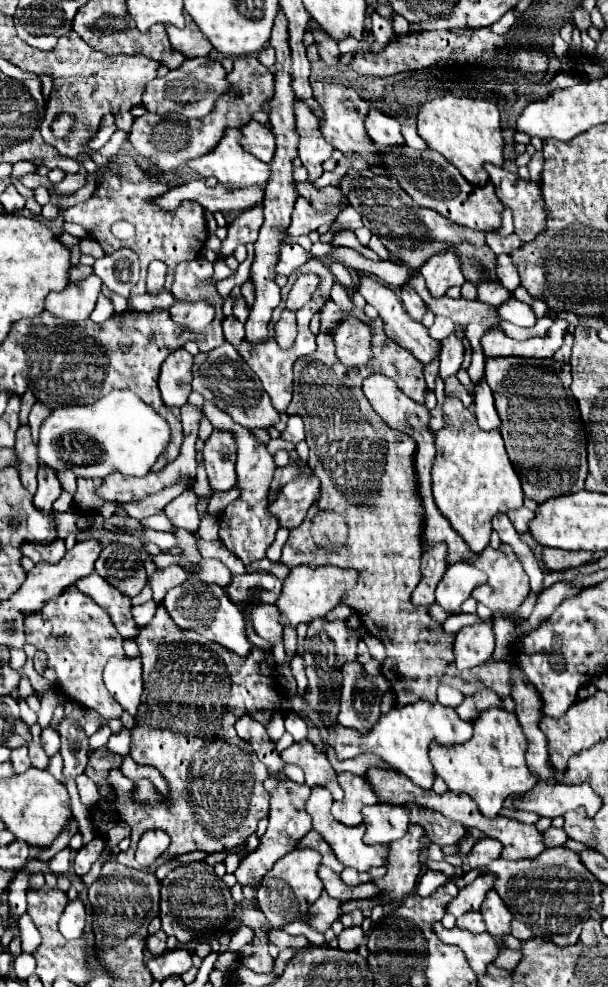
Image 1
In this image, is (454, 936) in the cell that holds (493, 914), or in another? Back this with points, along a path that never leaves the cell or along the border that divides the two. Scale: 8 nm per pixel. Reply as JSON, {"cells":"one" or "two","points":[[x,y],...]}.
{"cells":"two","points":[[486,930],[489,933],[491,933],[491,935],[494,935],[494,938],[496,938],[496,940],[499,942]]}

